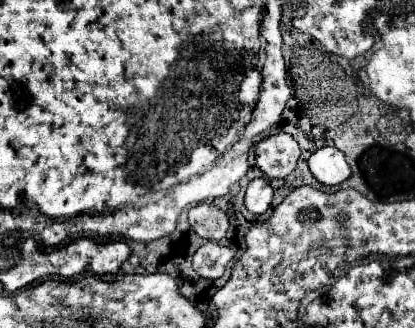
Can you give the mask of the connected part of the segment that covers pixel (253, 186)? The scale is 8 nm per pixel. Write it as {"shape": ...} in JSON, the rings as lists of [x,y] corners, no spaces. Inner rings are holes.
{"shape":[[[255,178],[247,186],[245,206],[253,214],[263,214],[271,206],[271,196],[273,196],[273,190],[269,186],[269,180],[267,178]]]}

